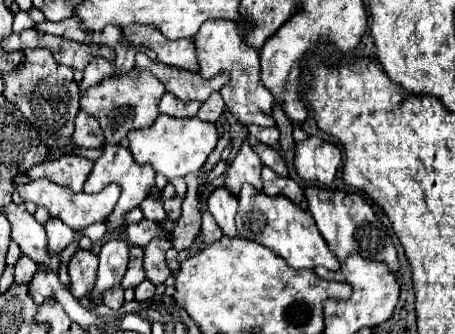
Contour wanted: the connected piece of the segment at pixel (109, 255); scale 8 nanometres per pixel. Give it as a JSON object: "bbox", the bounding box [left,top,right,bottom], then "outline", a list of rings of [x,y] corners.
{"bbox":[89,239,129,309],"outline":[[[111,239],[101,247],[99,253],[99,275],[95,291],[89,295],[93,301],[91,309],[97,309],[101,305],[101,293],[107,287],[115,287],[121,283],[121,277],[127,271],[129,263],[129,245],[121,239]]]}

